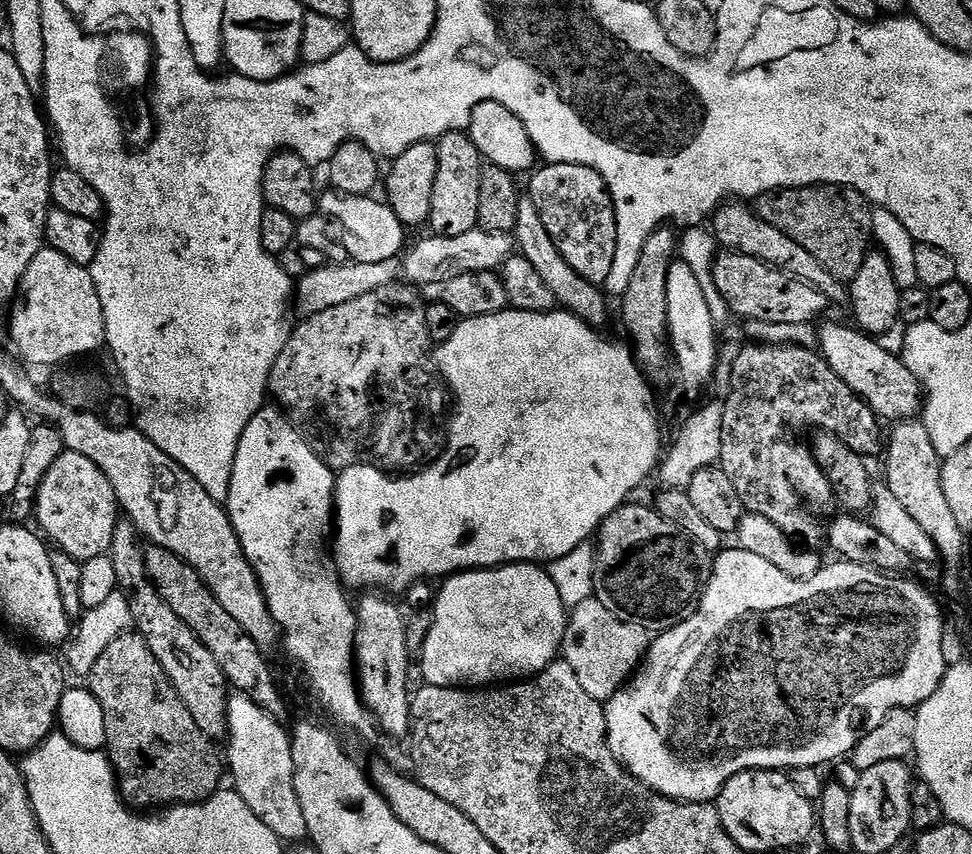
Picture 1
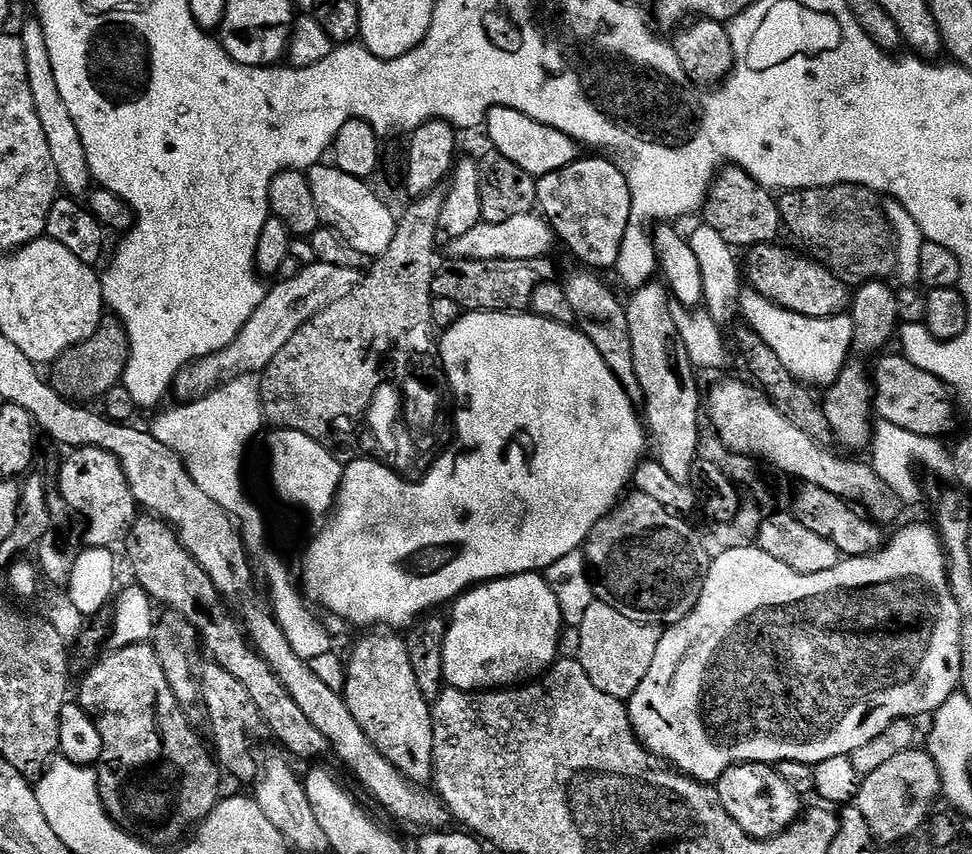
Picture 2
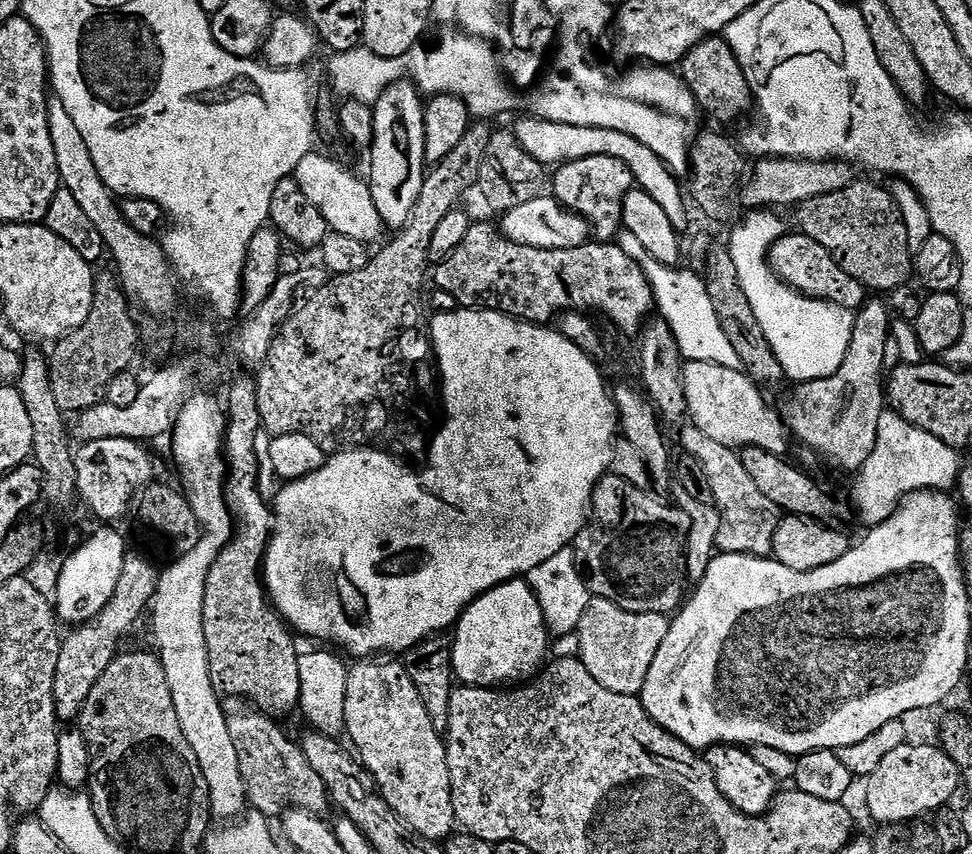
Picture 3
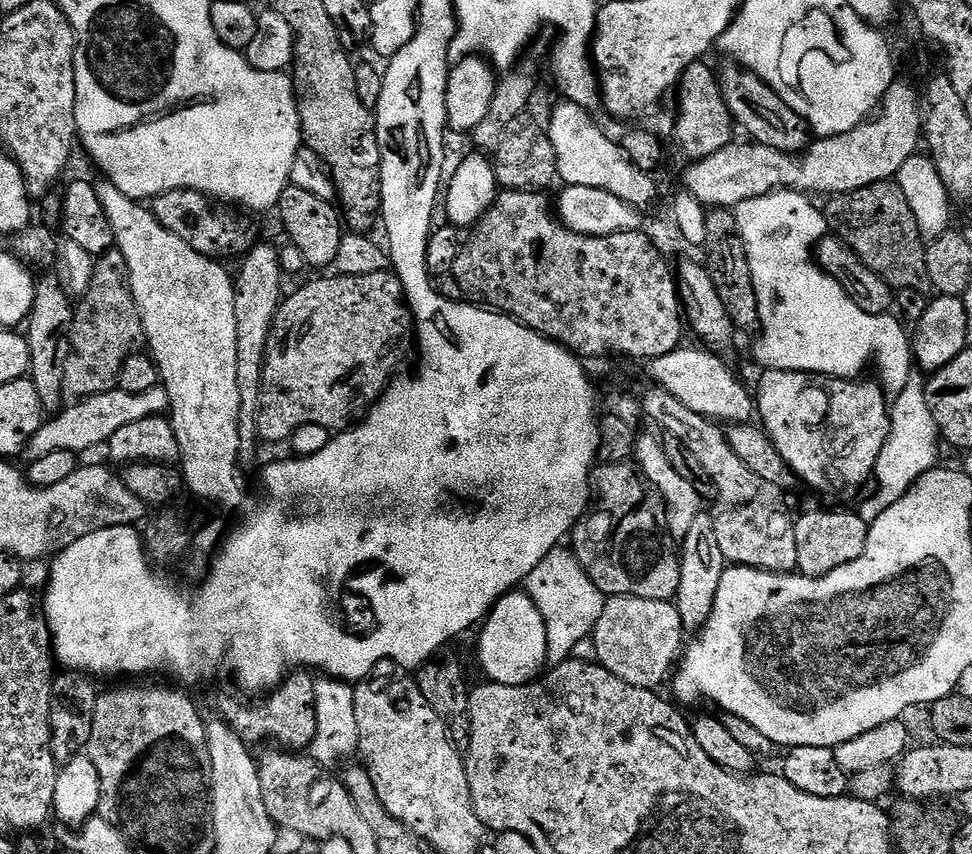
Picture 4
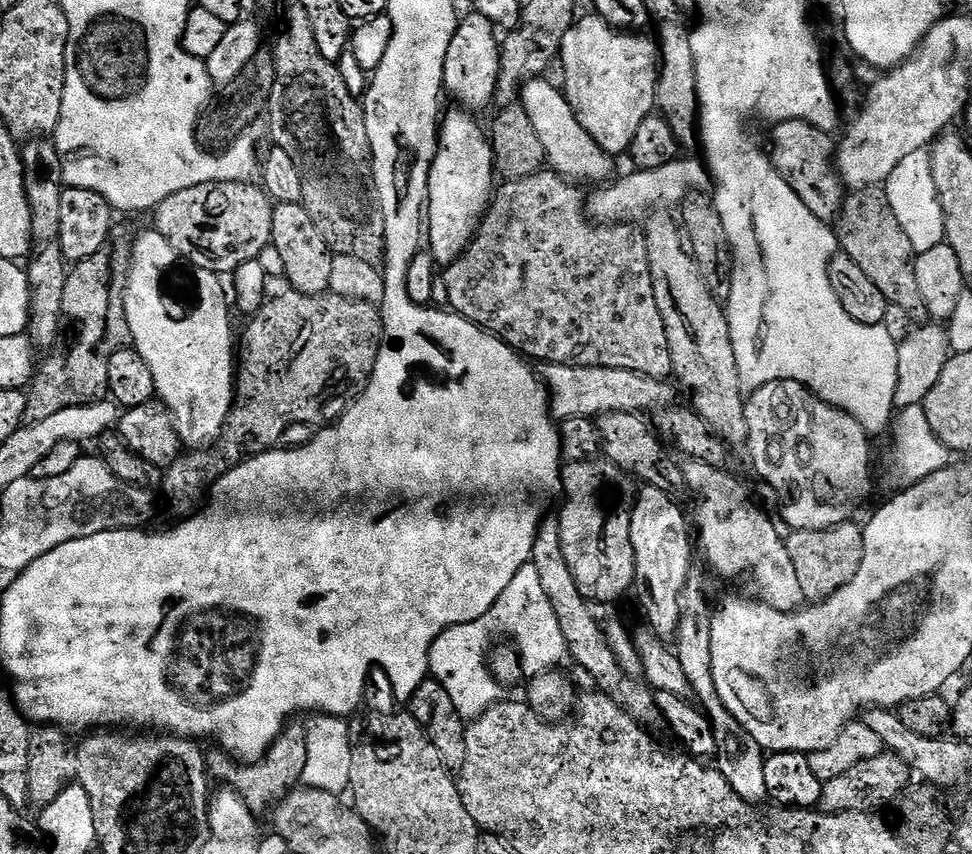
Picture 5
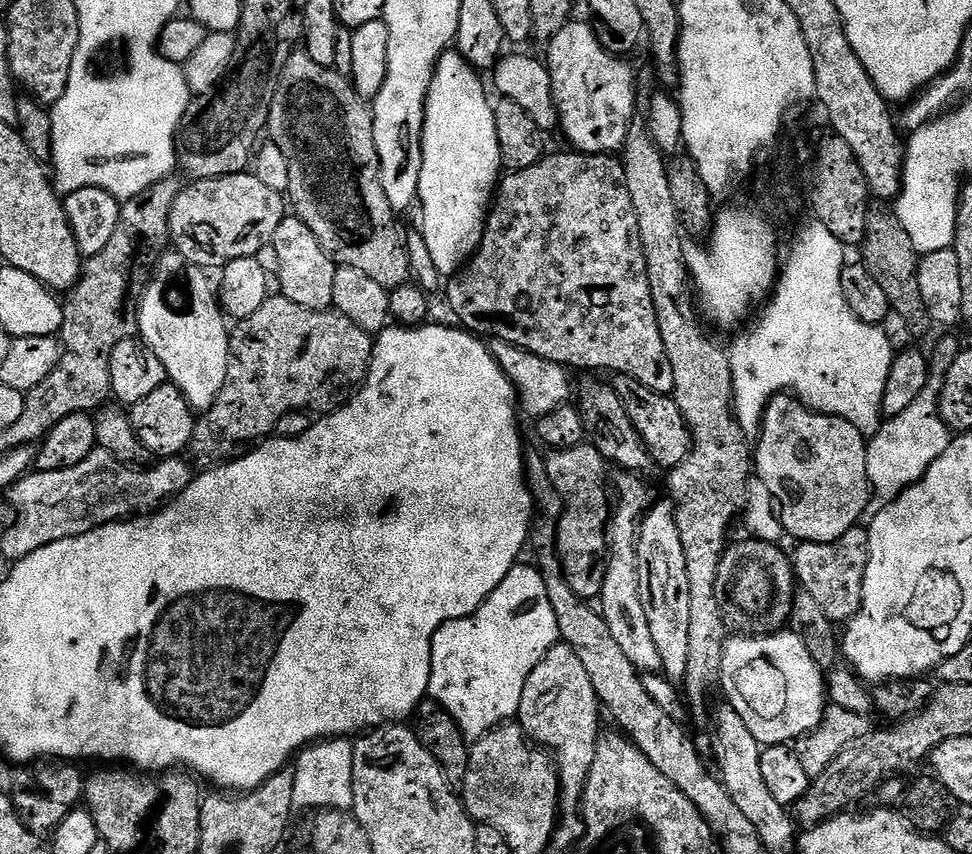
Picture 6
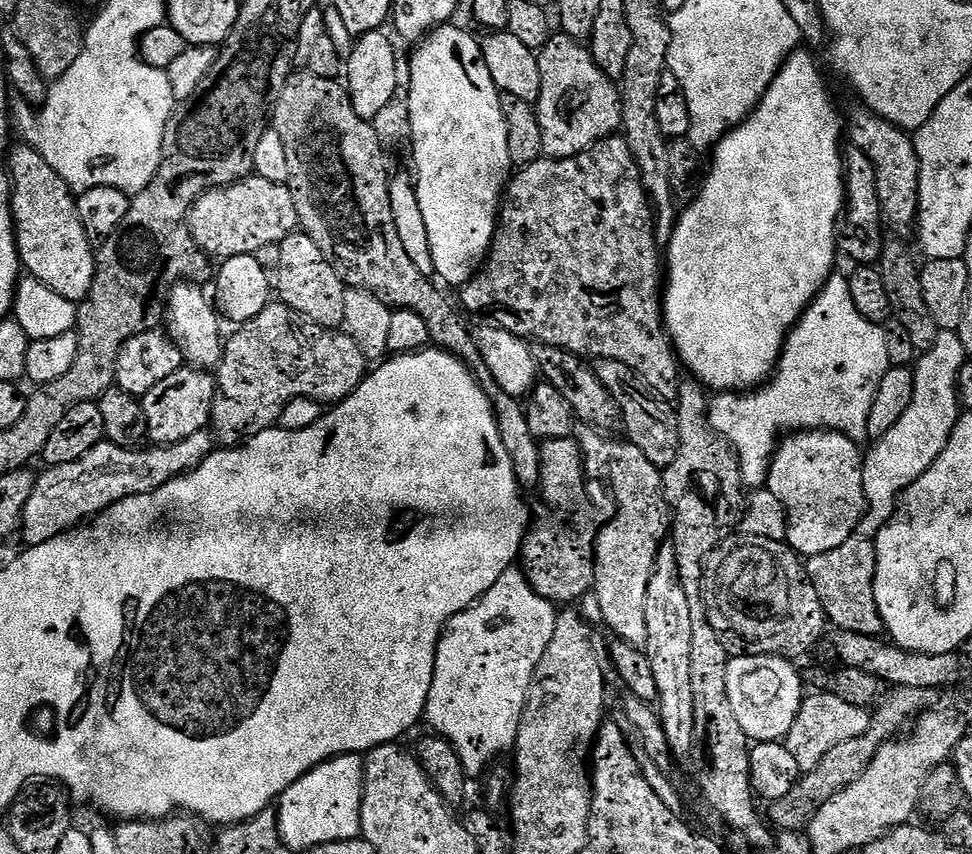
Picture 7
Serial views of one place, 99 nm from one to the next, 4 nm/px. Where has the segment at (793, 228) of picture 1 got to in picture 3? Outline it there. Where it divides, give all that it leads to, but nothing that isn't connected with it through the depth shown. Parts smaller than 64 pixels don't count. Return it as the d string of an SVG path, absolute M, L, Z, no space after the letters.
M859 180L848 184L842 190L836 190L834 194L822 194L818 198L810 198L795 205L796 224L800 227L797 229L814 242L818 242L818 246L825 248L834 258L834 262L838 262L838 266L842 266L842 270L846 270L850 278L858 278L858 282L862 282L865 289L881 288L881 293L887 294L893 288L905 287L913 279L914 248L908 242L902 214L894 198L889 196L887 187L879 188L868 180Z

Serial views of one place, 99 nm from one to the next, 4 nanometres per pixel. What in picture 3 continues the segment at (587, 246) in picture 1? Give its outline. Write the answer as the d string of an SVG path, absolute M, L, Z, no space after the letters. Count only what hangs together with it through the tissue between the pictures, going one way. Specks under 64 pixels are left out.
M594 156L559 165L555 172L550 189L554 199L568 211L584 217L597 241L613 241L623 225L621 212L625 196L635 187L629 166L616 158Z

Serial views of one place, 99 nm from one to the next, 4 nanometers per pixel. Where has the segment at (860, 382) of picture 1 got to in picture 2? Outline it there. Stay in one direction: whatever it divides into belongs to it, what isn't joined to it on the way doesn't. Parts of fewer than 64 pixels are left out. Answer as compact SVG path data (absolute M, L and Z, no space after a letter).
M896 354L896 356L884 356L881 355L879 359L880 361L876 364L876 376L874 372L874 412L879 419L885 420L886 422L890 422L895 424L896 426L900 426L903 430L908 430L912 434L920 435L920 436L930 436L930 437L943 437L943 432L947 430L948 427L952 424L952 404L954 408L954 396L950 391L948 385L941 382L938 377L934 374L926 374L926 370L918 370L918 366L914 366L914 362L910 362L906 359L903 354Z

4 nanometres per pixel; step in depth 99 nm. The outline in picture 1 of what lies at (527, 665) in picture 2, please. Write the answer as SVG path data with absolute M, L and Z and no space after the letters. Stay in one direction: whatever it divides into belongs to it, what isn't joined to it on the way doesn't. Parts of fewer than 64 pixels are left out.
M502 564L499 568L481 568L479 570L465 570L454 576L449 576L443 581L440 593L436 596L436 606L431 609L433 626L426 634L426 642L418 654L420 672L424 675L423 683L427 686L439 688L467 688L469 690L483 690L489 686L504 686L509 682L523 682L537 676L541 670L548 667L553 660L561 655L564 643L564 629L566 627L566 609L558 589L548 577L547 571L536 564Z

